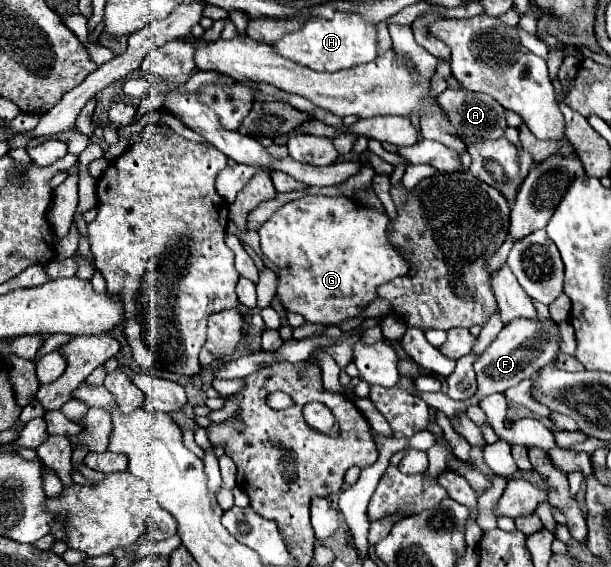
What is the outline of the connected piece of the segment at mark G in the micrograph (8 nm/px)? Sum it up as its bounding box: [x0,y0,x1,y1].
[259,195,409,325]

